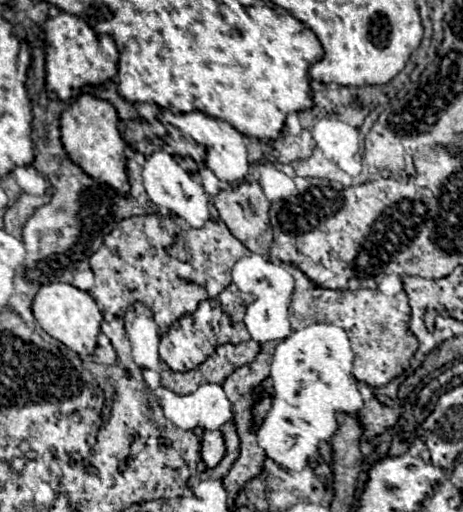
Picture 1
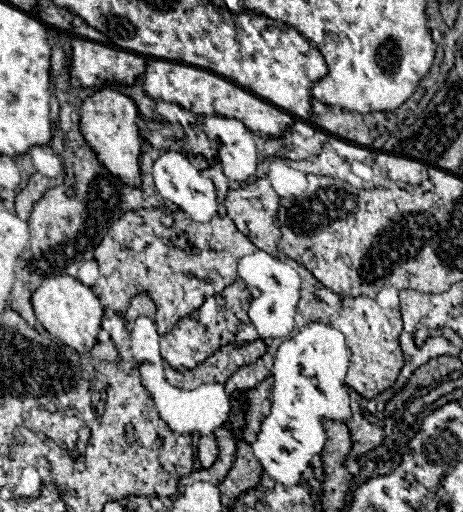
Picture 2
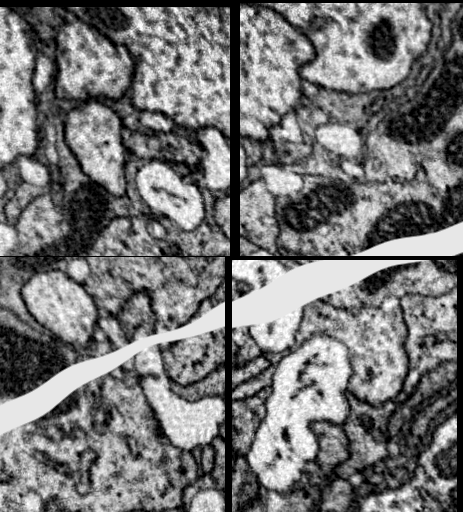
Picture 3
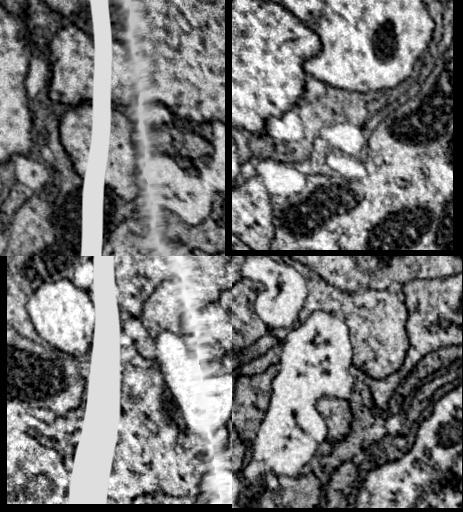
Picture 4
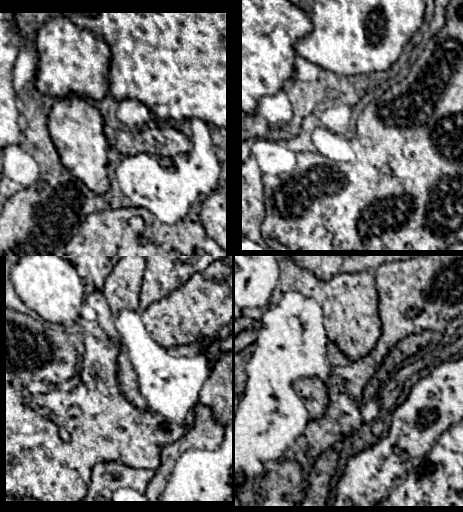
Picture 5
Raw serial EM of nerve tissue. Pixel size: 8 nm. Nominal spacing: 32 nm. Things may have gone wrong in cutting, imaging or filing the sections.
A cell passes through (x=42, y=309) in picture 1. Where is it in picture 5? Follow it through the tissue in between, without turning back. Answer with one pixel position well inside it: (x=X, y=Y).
(x=47, y=283)

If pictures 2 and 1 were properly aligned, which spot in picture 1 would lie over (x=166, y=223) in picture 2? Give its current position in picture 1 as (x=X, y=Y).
(x=160, y=229)

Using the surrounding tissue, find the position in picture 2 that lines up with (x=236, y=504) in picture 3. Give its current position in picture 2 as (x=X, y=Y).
(x=236, y=496)

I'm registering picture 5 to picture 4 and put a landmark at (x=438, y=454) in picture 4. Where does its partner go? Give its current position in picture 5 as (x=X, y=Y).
(x=413, y=442)

